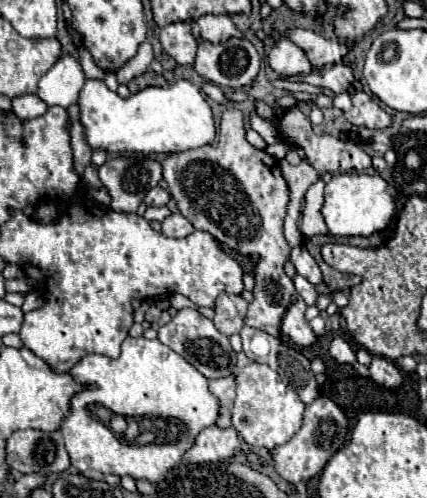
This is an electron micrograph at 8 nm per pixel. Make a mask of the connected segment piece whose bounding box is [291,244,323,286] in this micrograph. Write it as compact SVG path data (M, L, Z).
M297 246L291 250L291 262L295 264L297 272L307 278L313 286L319 286L323 280L321 280L321 270L317 266L317 262L313 260L313 256L305 250L305 246Z

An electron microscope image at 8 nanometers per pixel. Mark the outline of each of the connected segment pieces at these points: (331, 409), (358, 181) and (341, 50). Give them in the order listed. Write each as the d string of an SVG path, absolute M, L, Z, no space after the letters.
M317 398L313 404L307 406L305 416L303 416L303 424L301 430L283 446L277 446L273 450L273 460L275 460L275 468L279 472L281 478L285 478L287 482L299 482L299 480L309 480L315 474L319 474L323 470L323 466L327 464L327 460L345 444L347 438L347 416L343 414L343 410L331 400L331 398Z
M337 174L325 186L321 214L329 232L335 236L371 236L389 226L395 210L395 200L387 192L387 182L379 174Z
M289 28L285 30L285 36L307 54L309 62L315 68L327 68L331 64L342 62L340 58L346 56L350 50L346 44L323 38L317 32L305 28Z

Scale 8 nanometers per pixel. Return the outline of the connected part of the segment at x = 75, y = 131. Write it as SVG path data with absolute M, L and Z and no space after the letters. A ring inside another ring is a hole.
M73 104L69 108L71 116L71 148L75 158L75 168L79 174L83 174L83 168L91 162L91 148L87 148L87 140L83 140L83 128L79 128L79 106Z

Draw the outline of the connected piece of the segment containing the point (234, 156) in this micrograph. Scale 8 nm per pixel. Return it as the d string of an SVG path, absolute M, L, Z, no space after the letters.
M225 110L221 116L221 128L215 146L201 146L195 150L185 150L185 152L175 152L169 154L163 160L163 178L169 184L169 192L177 202L179 212L191 220L191 224L201 230L201 232L211 232L219 242L223 242L227 248L233 250L233 244L239 254L249 254L257 256L255 266L253 266L253 278L255 278L255 288L253 288L253 302L247 308L245 324L255 326L267 334L273 334L281 338L281 322L295 298L295 286L293 280L283 272L283 264L289 258L289 244L283 238L283 218L289 202L289 188L285 178L281 176L279 162L271 158L265 150L253 148L245 140L245 128L243 128L243 112L239 110Z

